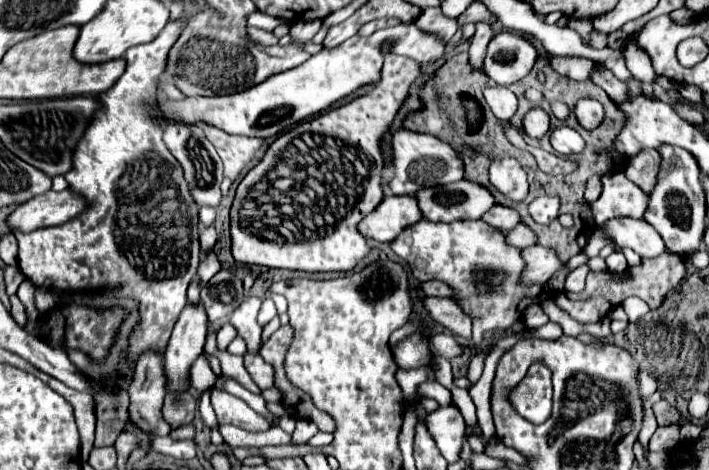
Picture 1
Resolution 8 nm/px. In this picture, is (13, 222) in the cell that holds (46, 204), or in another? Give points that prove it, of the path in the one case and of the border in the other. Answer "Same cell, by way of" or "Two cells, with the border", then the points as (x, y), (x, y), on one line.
Same cell, by way of (31, 216)

